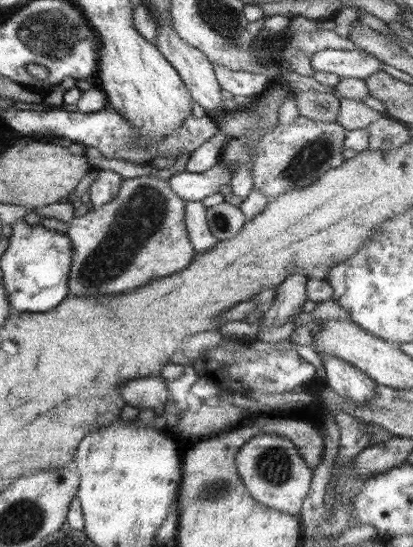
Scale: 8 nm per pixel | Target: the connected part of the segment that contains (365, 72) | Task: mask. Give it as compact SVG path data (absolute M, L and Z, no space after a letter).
M320 50L311 56L311 67L315 72L332 72L340 78L368 78L381 70L381 63L376 56L362 55L354 50Z

